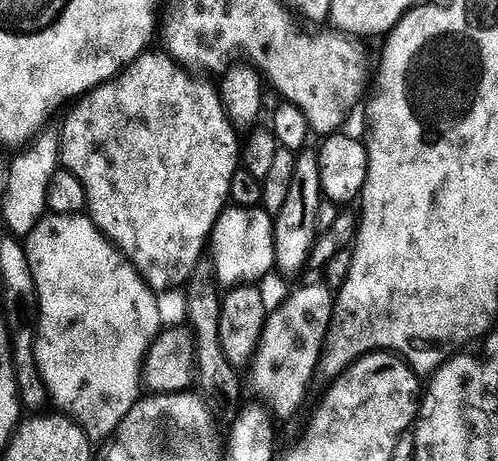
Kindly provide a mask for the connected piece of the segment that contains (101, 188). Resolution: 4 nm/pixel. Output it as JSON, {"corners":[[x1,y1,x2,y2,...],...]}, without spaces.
{"corners":[[146,52,139,55,133,63,121,71,116,78,104,82,96,90,90,90,82,101,79,108,69,114,65,122,65,132,61,134,61,145,59,148,59,160,64,169,70,170,75,176,79,176,79,184,83,184,83,192,87,192,87,214,93,219,97,229,132,262,146,284,154,292,161,290,173,290,176,286,184,287,189,277,195,272,195,268,203,260,207,243,213,233,213,226,222,210,226,209,231,192,231,176,239,169,239,159,243,154,243,146,237,143,239,132,229,120,225,112,225,104,220,93,209,90,205,82,196,82,184,66,173,61,168,53,153,54]]}

